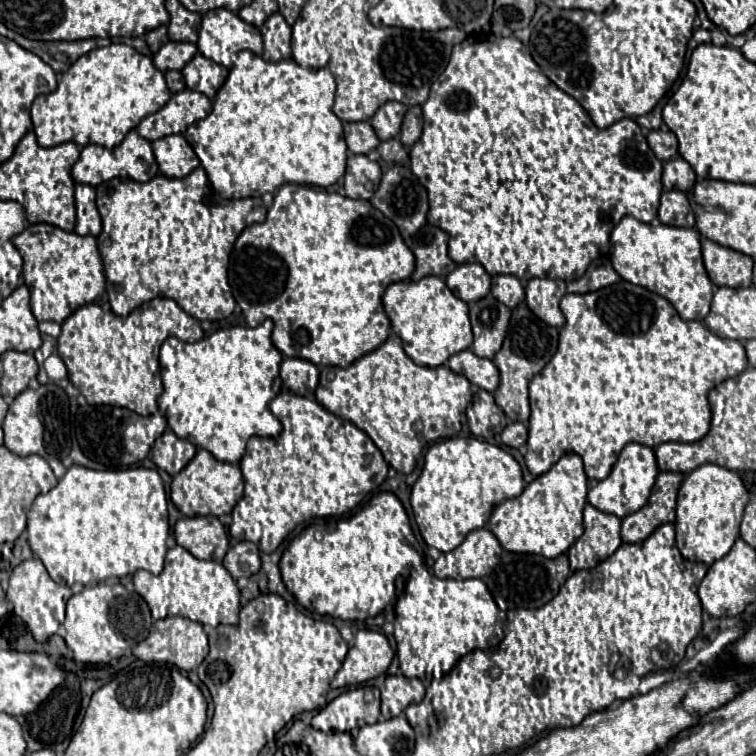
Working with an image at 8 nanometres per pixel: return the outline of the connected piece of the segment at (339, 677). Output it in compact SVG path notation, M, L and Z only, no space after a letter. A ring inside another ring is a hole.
M358 631L354 645L348 649L348 655L342 663L342 669L332 679L332 687L358 685L378 677L386 673L392 657L394 651L382 633Z

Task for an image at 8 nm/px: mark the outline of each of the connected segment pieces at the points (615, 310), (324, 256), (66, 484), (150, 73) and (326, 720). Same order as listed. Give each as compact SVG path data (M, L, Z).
M628 281L584 295L564 295L560 309L566 323L560 331L556 355L530 381L532 415L524 461L532 475L542 475L562 455L576 453L584 461L588 479L602 481L626 443L634 441L654 449L666 441L690 443L702 439L710 429L708 391L724 379L740 375L748 365L740 341L722 339L702 327L700 321L682 321L664 297Z
M286 183L278 189L266 221L246 227L236 239L228 281L250 327L260 325L262 319L274 321L272 343L282 355L300 357L314 365L348 367L388 339L390 321L382 309L382 293L390 283L408 279L412 271L414 255L402 241L398 227L372 207L370 201Z
M72 465L66 475L60 479L60 483L48 491L46 495L38 495L32 509L28 511L27 515L27 527L26 532L28 535L28 544L32 550L33 557L31 559L40 559L46 567L46 571L50 573L50 577L56 581L56 583L62 583L62 585L68 585L70 591L74 583L82 583L82 585L92 585L92 583L98 583L98 581L106 581L106 579L120 579L124 575L132 575L140 569L144 571L150 571L152 575L158 575L164 567L164 557L166 557L166 539L168 533L170 533L170 525L168 525L168 497L162 483L162 477L154 471L154 469L146 469L146 467L136 467L136 469L124 469L124 471L94 471L94 469L86 469L86 467L80 467L80 465Z
M112 43L108 47L92 49L90 53L82 55L66 73L60 75L58 89L48 95L38 95L32 103L32 123L34 133L38 137L38 143L42 147L56 147L62 143L76 143L80 147L96 143L102 147L116 147L122 143L126 133L134 129L146 115L152 115L160 111L170 99L170 91L164 81L164 73L158 71L150 57L140 55L134 47L128 47L124 43Z
M360 685L348 688L342 695L338 695L338 699L334 699L322 711L318 711L312 719L312 727L318 731L336 729L340 732L350 732L353 728L378 722L380 716L380 691L376 687Z

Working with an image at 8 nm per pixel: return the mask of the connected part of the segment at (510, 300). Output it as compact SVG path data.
M496 275L492 277L492 295L500 303L506 303L510 309L514 309L524 301L522 281L514 275Z

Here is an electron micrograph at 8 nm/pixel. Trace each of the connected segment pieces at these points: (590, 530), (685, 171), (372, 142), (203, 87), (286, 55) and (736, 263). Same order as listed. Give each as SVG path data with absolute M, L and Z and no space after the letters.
M592 505L584 507L584 533L568 549L570 569L592 569L620 547L620 519Z
M674 157L664 163L662 185L666 189L678 189L678 191L686 193L694 187L694 181L696 181L694 169L682 157Z
M368 121L360 123L344 123L344 139L352 153L370 153L378 147L380 139L376 137L372 125Z
M198 53L182 69L182 73L184 73L184 79L186 79L186 87L188 89L200 91L208 99L214 99L216 91L226 81L228 69L222 67L222 65L218 65L218 63L214 63L212 59L206 59L202 53Z
M280 13L270 15L262 25L262 39L264 39L264 55L266 61L280 61L290 59L290 37L292 27L284 21Z
M702 239L702 257L708 277L718 287L750 287L752 259L734 249Z

